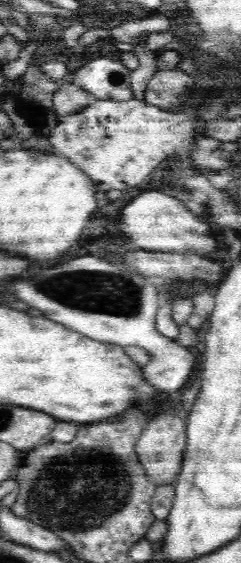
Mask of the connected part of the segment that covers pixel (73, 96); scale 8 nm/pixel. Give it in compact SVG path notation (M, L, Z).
M69 79L64 80L60 82L60 86L54 92L53 112L60 119L66 119L68 116L83 112L84 108L95 103L95 101L96 97L93 93L74 85Z

